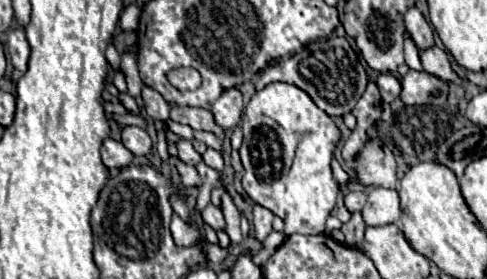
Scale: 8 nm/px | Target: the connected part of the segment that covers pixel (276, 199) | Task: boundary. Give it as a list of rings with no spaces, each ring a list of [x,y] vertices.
[[[270,83],[262,91],[256,91],[250,103],[246,105],[244,119],[240,123],[244,141],[238,149],[242,165],[244,165],[244,177],[242,187],[244,191],[262,207],[270,209],[278,217],[284,219],[286,227],[284,233],[304,233],[304,235],[320,235],[324,233],[324,223],[330,215],[330,211],[336,205],[338,197],[338,183],[332,175],[332,159],[336,143],[340,141],[340,129],[334,123],[334,119],[316,107],[316,103],[310,99],[310,95],[296,85],[288,83]]]

